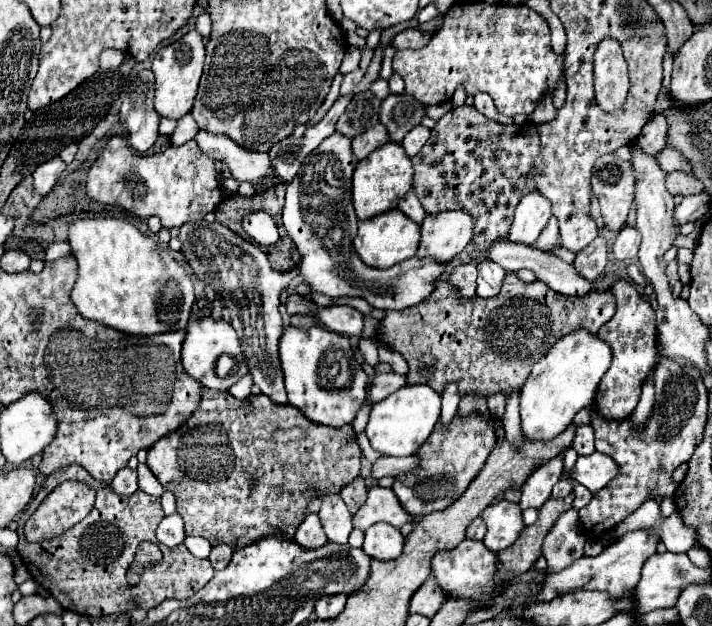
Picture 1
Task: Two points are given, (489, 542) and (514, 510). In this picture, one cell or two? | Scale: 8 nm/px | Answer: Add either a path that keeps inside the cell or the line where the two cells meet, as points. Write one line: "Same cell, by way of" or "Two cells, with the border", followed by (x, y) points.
Same cell, by way of (496, 526)

